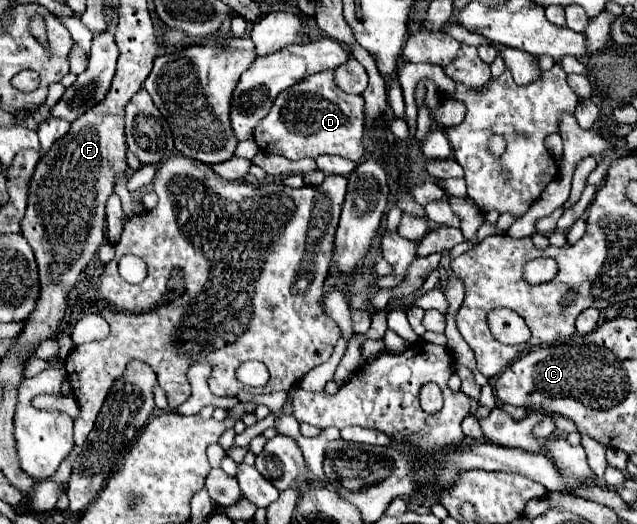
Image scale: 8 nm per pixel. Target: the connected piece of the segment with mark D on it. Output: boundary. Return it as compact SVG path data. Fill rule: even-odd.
M324 70L304 78L292 88L280 92L270 112L258 122L254 140L266 154L278 154L290 160L336 154L352 162L364 156L364 98L346 94L334 82L334 70Z

